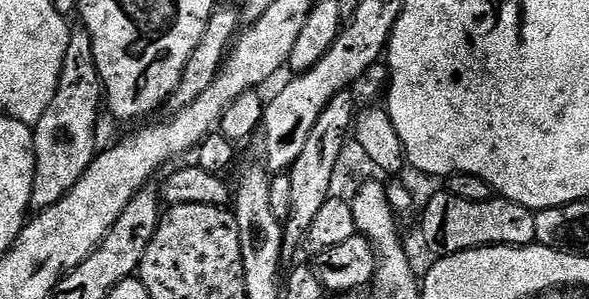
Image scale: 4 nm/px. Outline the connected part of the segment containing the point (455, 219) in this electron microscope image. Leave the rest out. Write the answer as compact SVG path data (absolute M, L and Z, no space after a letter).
M441 191L425 205L425 214L421 217L421 237L437 259L495 245L532 245L537 240L535 213L519 203L506 201L500 195L494 195L483 203L467 203L467 199L459 199L447 191Z

